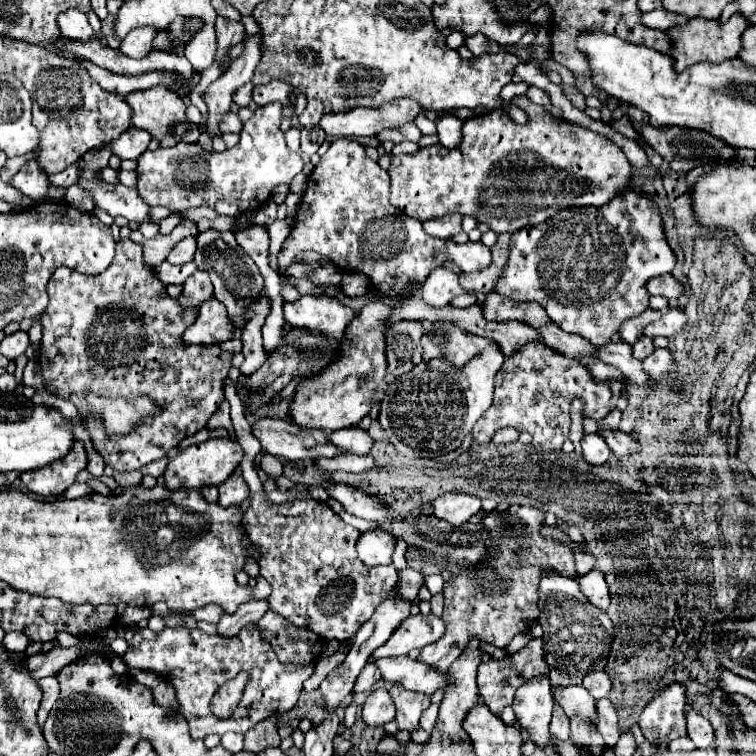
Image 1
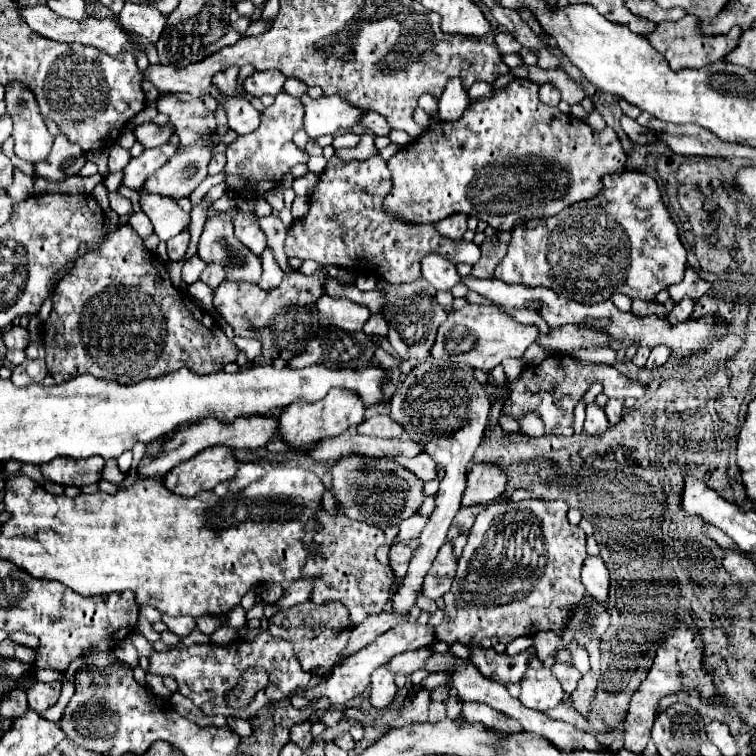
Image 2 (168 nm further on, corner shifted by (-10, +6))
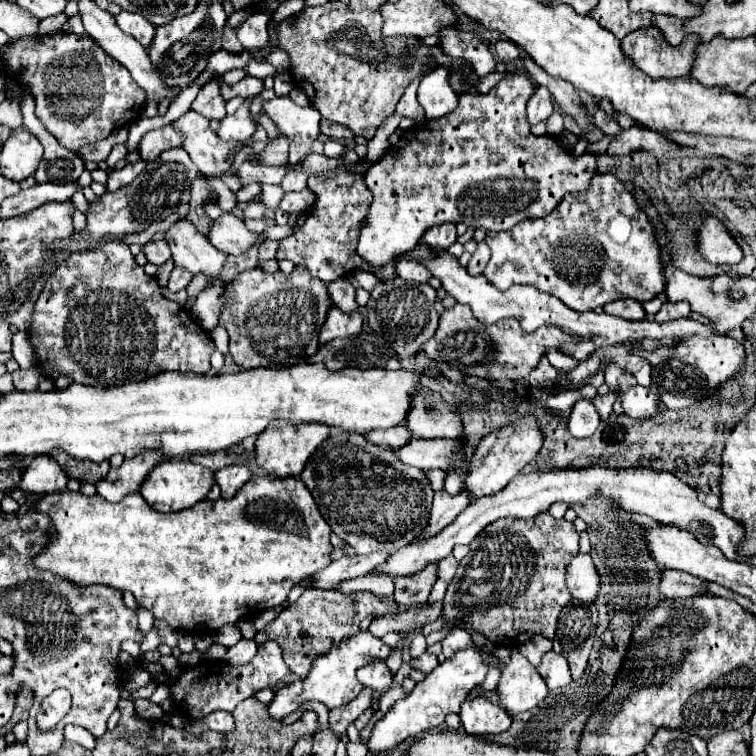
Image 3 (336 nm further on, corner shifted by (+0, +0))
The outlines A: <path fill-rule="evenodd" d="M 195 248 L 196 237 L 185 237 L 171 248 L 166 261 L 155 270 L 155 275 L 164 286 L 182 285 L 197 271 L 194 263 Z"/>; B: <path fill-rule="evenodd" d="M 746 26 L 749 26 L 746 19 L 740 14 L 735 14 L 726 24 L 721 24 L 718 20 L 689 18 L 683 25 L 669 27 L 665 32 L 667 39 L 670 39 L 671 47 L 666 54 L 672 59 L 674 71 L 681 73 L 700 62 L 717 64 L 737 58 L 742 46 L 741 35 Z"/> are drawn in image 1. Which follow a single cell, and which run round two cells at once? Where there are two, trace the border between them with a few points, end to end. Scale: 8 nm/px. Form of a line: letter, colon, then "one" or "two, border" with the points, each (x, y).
A: two, border (193, 261), (190, 260), (178, 265), (166, 262)
B: one

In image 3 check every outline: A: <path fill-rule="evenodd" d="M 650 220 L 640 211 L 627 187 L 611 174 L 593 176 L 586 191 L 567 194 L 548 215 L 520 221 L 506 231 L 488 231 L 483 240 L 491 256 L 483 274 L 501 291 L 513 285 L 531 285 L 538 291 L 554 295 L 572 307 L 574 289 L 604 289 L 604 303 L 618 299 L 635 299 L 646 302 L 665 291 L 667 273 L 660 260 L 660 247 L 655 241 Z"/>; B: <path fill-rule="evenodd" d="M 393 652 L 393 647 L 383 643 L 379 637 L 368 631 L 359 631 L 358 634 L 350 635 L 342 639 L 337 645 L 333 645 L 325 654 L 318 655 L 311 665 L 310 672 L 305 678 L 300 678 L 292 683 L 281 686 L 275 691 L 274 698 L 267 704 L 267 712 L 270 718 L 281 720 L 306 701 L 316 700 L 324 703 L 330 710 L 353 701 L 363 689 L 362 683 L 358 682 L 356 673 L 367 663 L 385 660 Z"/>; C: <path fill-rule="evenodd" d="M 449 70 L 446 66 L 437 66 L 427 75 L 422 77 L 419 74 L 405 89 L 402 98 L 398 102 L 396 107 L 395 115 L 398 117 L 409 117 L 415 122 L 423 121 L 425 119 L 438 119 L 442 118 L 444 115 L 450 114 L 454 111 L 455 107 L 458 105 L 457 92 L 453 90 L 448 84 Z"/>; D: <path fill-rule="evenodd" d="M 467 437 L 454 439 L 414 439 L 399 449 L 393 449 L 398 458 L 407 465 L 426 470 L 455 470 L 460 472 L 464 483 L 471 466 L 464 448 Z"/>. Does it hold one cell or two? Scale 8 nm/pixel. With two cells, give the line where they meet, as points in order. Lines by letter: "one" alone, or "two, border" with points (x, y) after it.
A: one
B: one
C: two, border (423, 77), (416, 89), (416, 100), (424, 111), (425, 118)
D: one

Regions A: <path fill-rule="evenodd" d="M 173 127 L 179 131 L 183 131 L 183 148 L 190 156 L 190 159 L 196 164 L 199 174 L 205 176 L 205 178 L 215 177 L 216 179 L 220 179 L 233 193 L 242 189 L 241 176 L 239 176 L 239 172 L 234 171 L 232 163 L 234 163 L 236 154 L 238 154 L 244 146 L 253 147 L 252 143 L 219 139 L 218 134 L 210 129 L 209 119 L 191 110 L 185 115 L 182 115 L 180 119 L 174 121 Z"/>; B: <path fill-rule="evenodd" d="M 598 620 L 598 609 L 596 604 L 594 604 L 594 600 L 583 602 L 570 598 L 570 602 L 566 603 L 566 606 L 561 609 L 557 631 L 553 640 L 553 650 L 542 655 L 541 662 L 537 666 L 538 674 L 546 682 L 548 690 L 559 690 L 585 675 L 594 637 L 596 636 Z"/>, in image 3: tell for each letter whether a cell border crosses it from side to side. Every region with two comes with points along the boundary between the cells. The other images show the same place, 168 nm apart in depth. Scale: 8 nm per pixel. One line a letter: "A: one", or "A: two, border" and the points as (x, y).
A: one
B: two, border (552, 650), (563, 656), (568, 664), (570, 676), (573, 680)

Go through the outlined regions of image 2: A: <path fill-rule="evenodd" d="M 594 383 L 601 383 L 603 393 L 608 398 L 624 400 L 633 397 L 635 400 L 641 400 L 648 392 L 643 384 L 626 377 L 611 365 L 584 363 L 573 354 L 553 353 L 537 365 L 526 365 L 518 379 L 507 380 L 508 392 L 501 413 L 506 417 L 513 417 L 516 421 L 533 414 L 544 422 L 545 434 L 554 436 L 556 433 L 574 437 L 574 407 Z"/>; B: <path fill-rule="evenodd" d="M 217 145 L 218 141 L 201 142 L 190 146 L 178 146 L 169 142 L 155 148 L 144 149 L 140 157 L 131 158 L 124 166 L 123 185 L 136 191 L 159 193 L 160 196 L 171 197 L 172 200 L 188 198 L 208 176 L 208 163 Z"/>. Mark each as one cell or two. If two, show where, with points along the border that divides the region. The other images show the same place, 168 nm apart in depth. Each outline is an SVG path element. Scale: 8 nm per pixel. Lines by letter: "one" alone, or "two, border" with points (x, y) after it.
A: one
B: two, border (179, 146), (177, 151), (143, 183), (142, 189)

